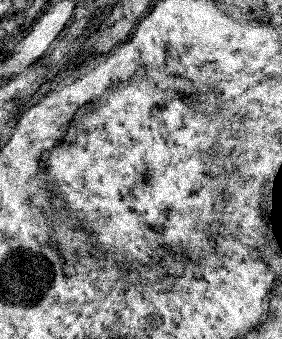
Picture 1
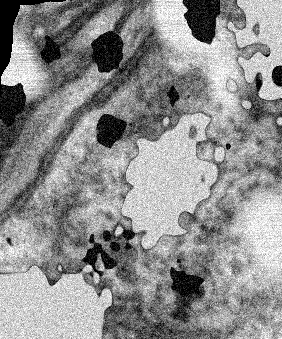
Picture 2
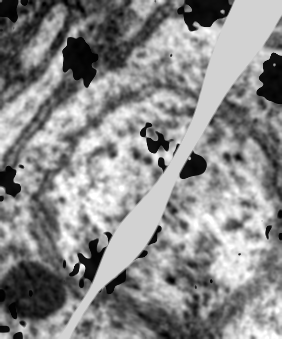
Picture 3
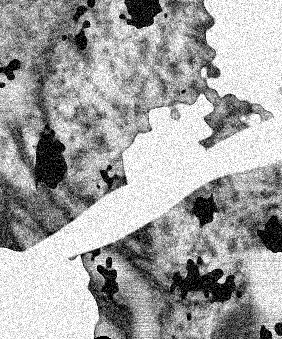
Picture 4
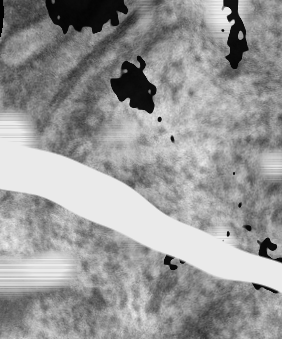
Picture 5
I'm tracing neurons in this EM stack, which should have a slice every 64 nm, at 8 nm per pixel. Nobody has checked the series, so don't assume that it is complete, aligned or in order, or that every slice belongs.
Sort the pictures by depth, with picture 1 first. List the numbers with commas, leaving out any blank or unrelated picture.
1, 3, 2, 5, 4

